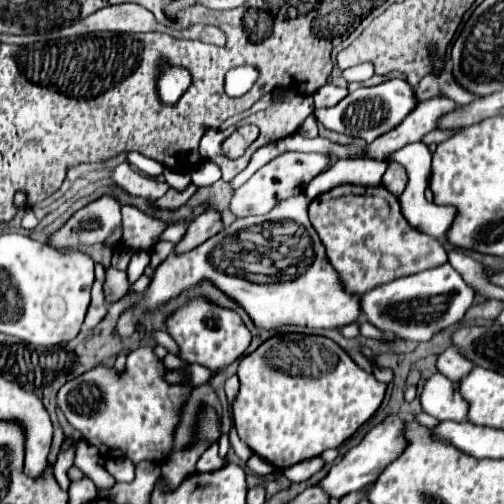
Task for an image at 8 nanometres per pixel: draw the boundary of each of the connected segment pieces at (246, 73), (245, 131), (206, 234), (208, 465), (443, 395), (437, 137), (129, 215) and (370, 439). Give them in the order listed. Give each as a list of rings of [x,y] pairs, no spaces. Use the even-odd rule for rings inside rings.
[[[236,66],[226,74],[226,94],[228,96],[244,96],[258,80],[260,70],[254,66]]]
[[[240,126],[226,142],[224,142],[224,152],[230,158],[240,158],[246,148],[258,138],[258,128],[256,126]]]
[[[210,210],[210,212],[204,212],[200,214],[198,218],[194,218],[186,230],[186,234],[182,236],[182,240],[174,246],[174,252],[176,254],[184,254],[188,250],[194,250],[196,246],[200,246],[202,242],[206,242],[210,236],[214,236],[216,232],[222,230],[222,222],[220,222],[220,216]]]
[[[212,442],[212,446],[200,456],[196,470],[198,472],[214,472],[224,466],[224,460],[218,456],[218,442]]]
[[[434,374],[424,384],[420,402],[426,414],[442,422],[444,420],[464,422],[466,410],[470,408],[470,404],[462,398],[462,394],[458,394],[458,384],[450,382],[444,374]]]
[[[460,128],[457,129],[453,129],[453,130],[434,130],[428,134],[426,134],[426,136],[424,136],[424,138],[422,138],[422,142],[424,142],[425,144],[439,144],[447,139],[449,139],[451,136],[457,134],[460,131]]]
[[[132,206],[122,208],[122,226],[124,226],[122,246],[136,250],[150,250],[158,234],[164,230],[164,224],[160,224],[160,220]]]
[[[394,414],[386,418],[382,424],[374,426],[358,446],[348,450],[346,456],[338,464],[334,464],[326,474],[326,478],[320,480],[316,486],[322,486],[322,490],[326,490],[330,498],[342,498],[354,490],[360,490],[364,484],[374,482],[378,474],[384,470],[384,466],[388,466],[388,462],[392,462],[404,450],[406,442],[402,438],[402,430],[404,430],[404,422],[400,416]]]

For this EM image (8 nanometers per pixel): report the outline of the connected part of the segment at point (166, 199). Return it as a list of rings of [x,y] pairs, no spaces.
[[[190,184],[188,190],[184,192],[176,192],[176,190],[168,190],[160,200],[152,202],[154,210],[178,210],[180,206],[184,206],[188,202],[188,198],[196,192],[196,186]]]

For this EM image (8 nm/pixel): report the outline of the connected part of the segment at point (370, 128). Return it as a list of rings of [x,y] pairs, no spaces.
[[[392,78],[374,88],[358,88],[350,92],[346,98],[342,98],[336,106],[314,108],[312,114],[324,128],[346,136],[362,138],[370,144],[378,136],[394,130],[394,126],[398,126],[398,122],[402,122],[402,118],[406,118],[406,114],[410,114],[410,110],[414,110],[416,104],[418,98],[414,98],[414,88],[404,78]]]

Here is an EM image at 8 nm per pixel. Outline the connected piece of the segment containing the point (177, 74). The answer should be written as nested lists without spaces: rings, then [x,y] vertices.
[[[166,68],[162,72],[162,78],[158,80],[158,96],[166,104],[174,104],[180,96],[182,90],[186,90],[190,84],[190,74],[184,68]]]

